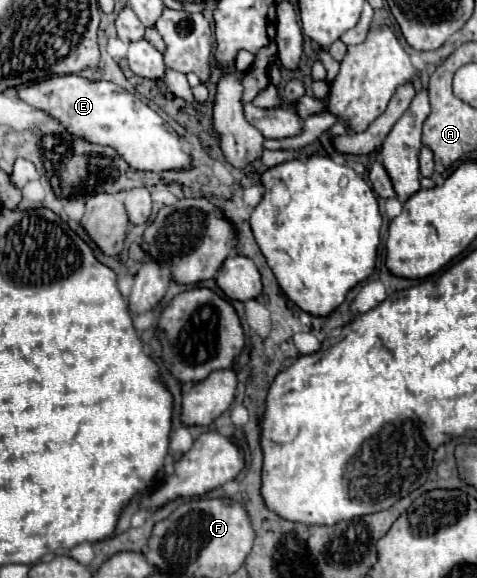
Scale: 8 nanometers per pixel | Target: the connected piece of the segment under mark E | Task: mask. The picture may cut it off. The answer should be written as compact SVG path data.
M78 74L50 76L40 84L20 88L18 98L48 112L70 134L100 146L114 148L128 166L136 170L180 170L190 168L190 156L180 148L180 138L142 100L106 80L88 80Z

